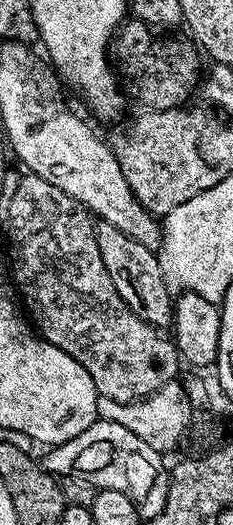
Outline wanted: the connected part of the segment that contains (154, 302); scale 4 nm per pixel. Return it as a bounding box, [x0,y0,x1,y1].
[95,223,175,330]

